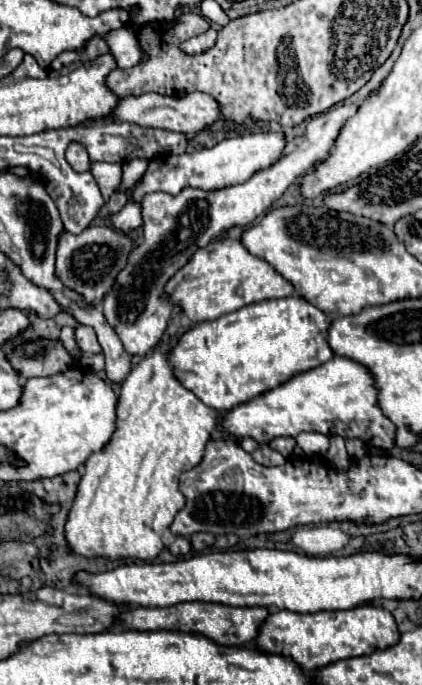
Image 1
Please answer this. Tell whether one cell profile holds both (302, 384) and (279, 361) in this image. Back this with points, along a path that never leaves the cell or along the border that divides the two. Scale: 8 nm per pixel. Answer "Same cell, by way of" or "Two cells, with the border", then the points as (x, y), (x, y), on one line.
Two cells, with the border (277, 387), (278, 384), (285, 383), (285, 381), (289, 379), (290, 376), (301, 374), (301, 371), (313, 370), (313, 367)

